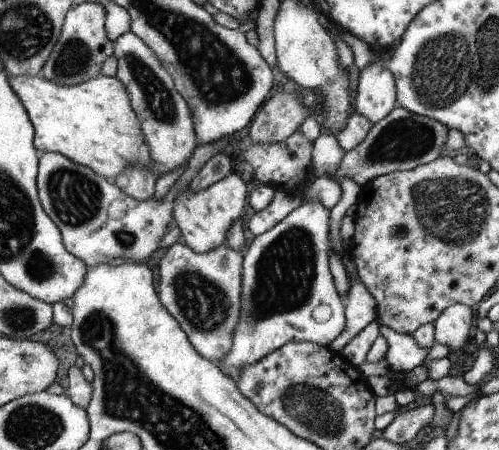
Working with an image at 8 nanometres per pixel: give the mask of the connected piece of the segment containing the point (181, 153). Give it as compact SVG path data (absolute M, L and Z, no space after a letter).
M129 30L116 39L114 56L118 63L115 76L126 87L132 106L142 121L142 130L150 145L150 154L158 171L157 177L160 178L193 155L197 145L197 132L194 130L191 107L175 87L172 73L163 65L154 49L135 35L135 32Z

